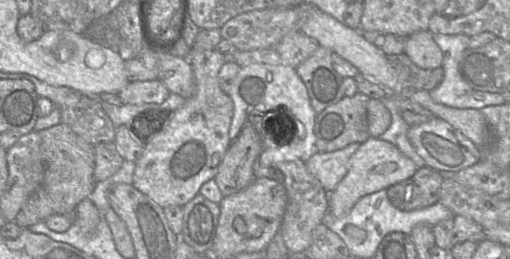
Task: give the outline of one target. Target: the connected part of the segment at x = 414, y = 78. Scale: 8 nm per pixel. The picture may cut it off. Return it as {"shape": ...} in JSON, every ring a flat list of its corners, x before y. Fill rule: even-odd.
{"shape":[[405,54,387,55,388,60,403,84,403,91,432,91,444,78,444,69,422,69]]}

